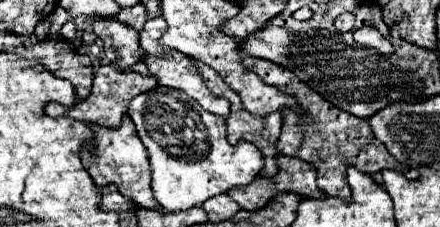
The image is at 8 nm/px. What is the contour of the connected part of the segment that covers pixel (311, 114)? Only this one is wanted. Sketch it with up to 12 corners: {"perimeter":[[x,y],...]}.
{"perimeter":[[246,58],[306,110],[282,110],[278,152],[316,166],[328,196],[350,198],[348,166],[406,170],[366,118],[332,106],[294,72]]}

